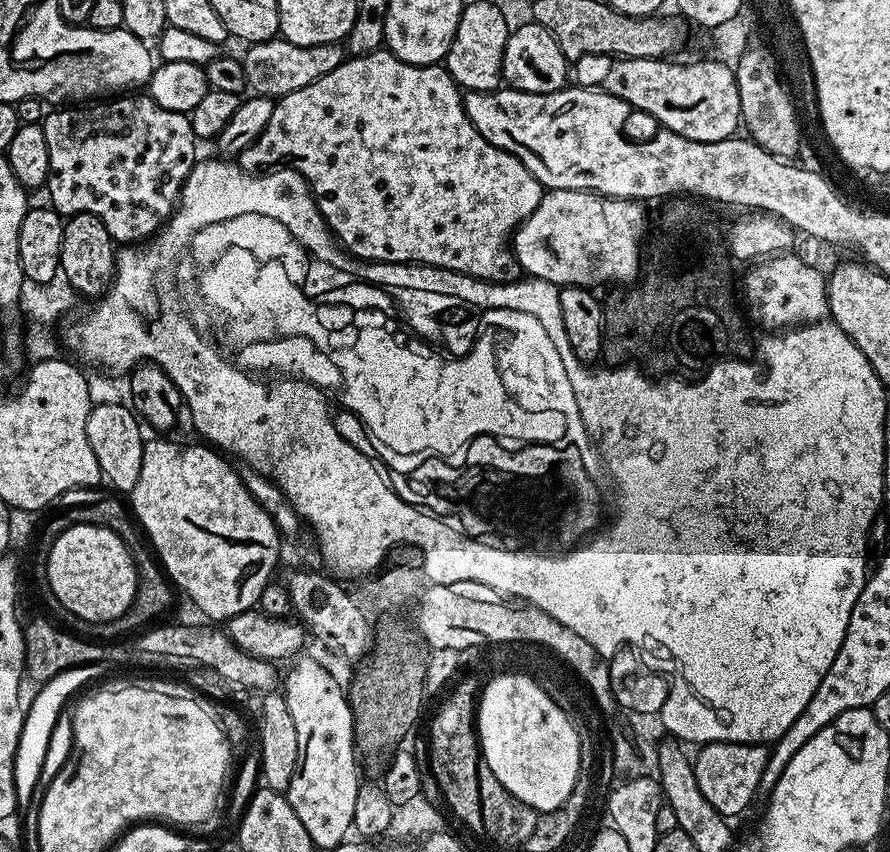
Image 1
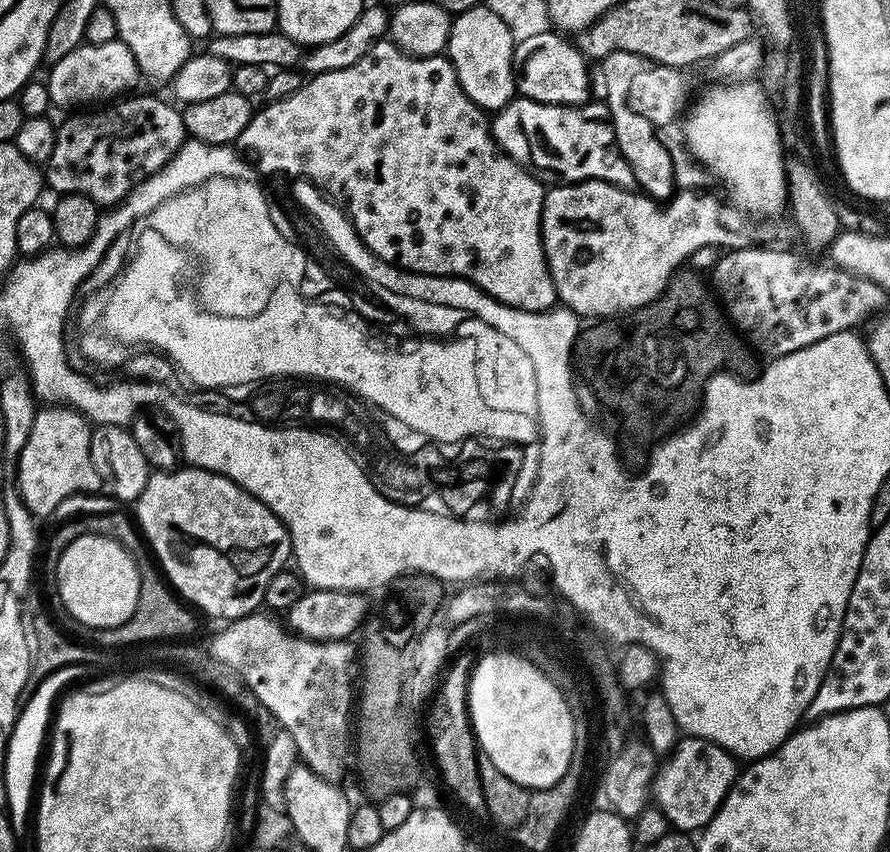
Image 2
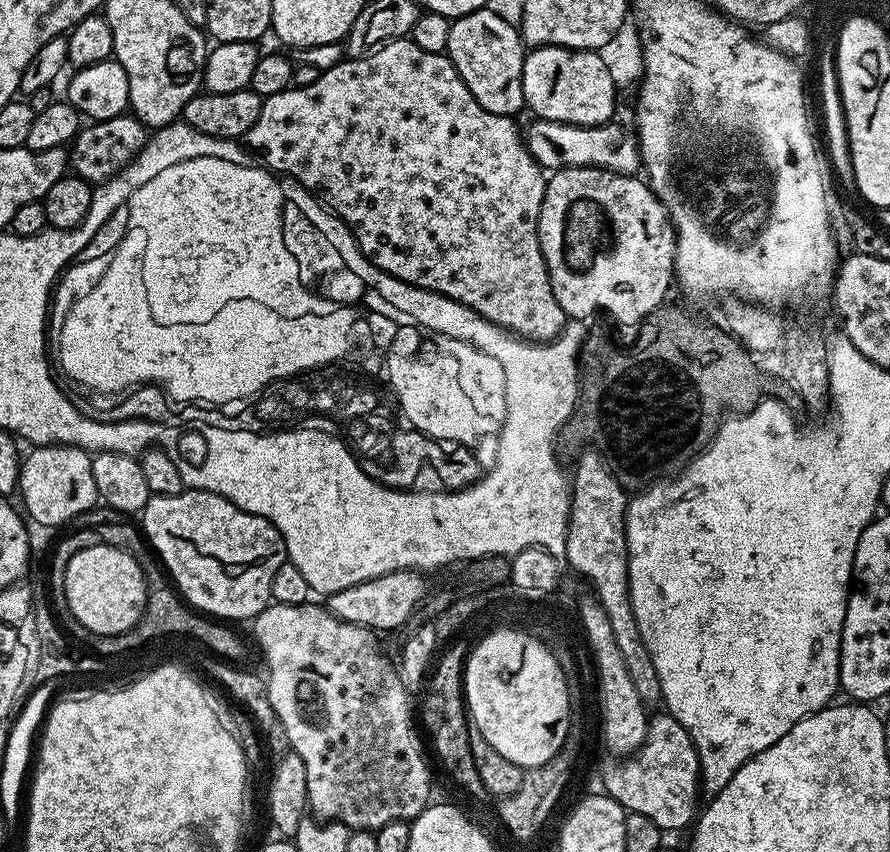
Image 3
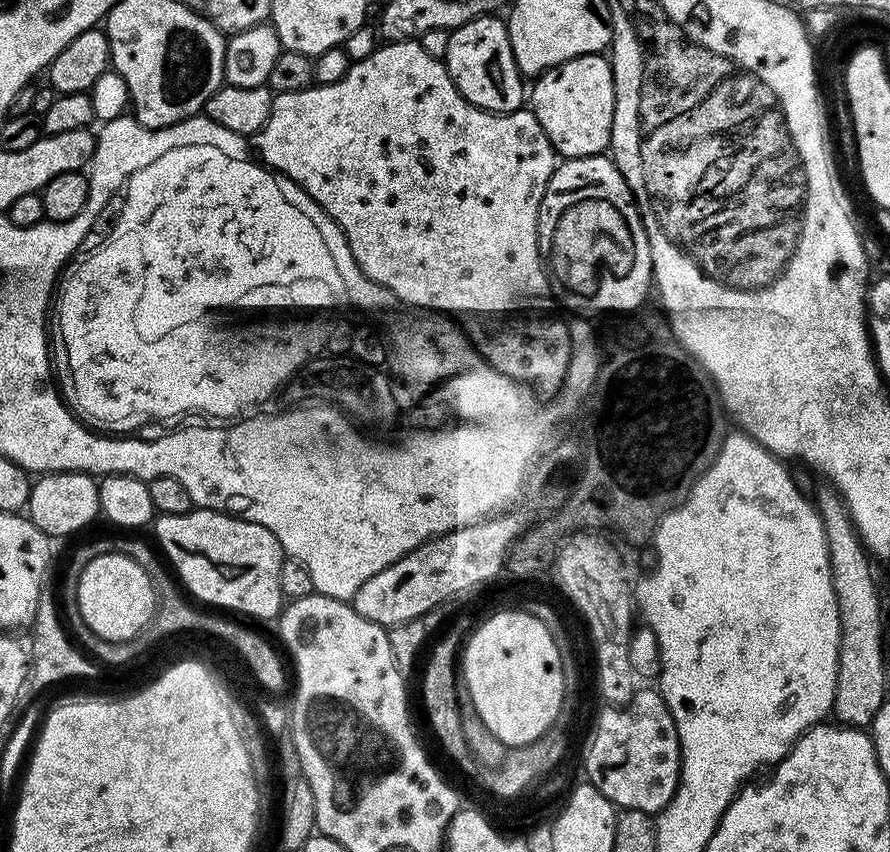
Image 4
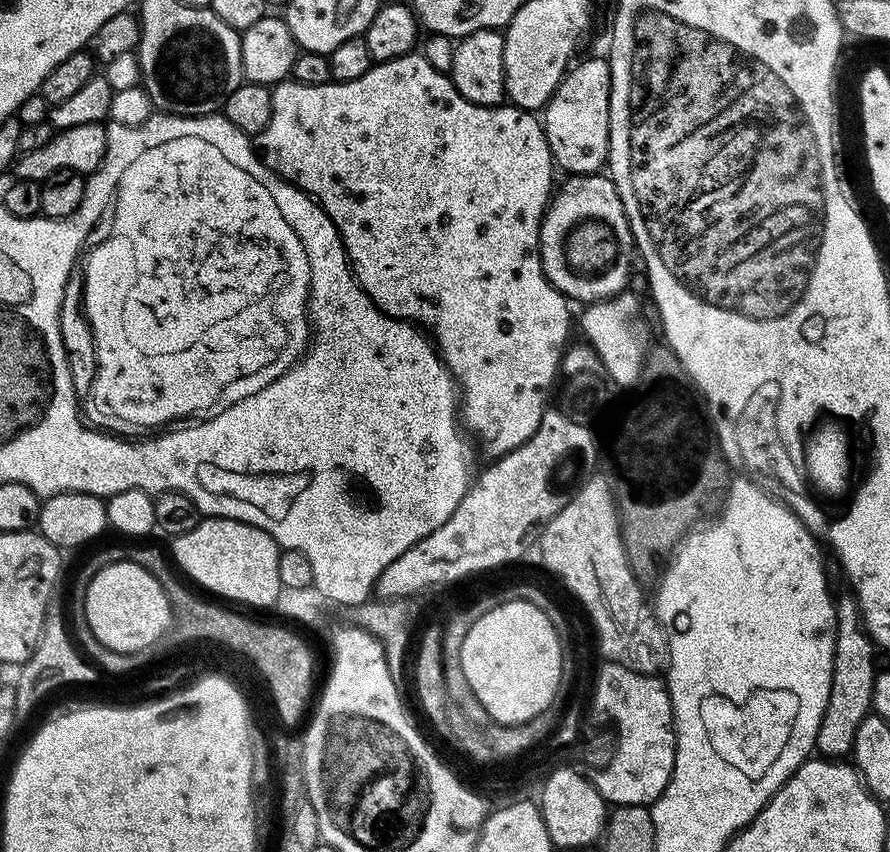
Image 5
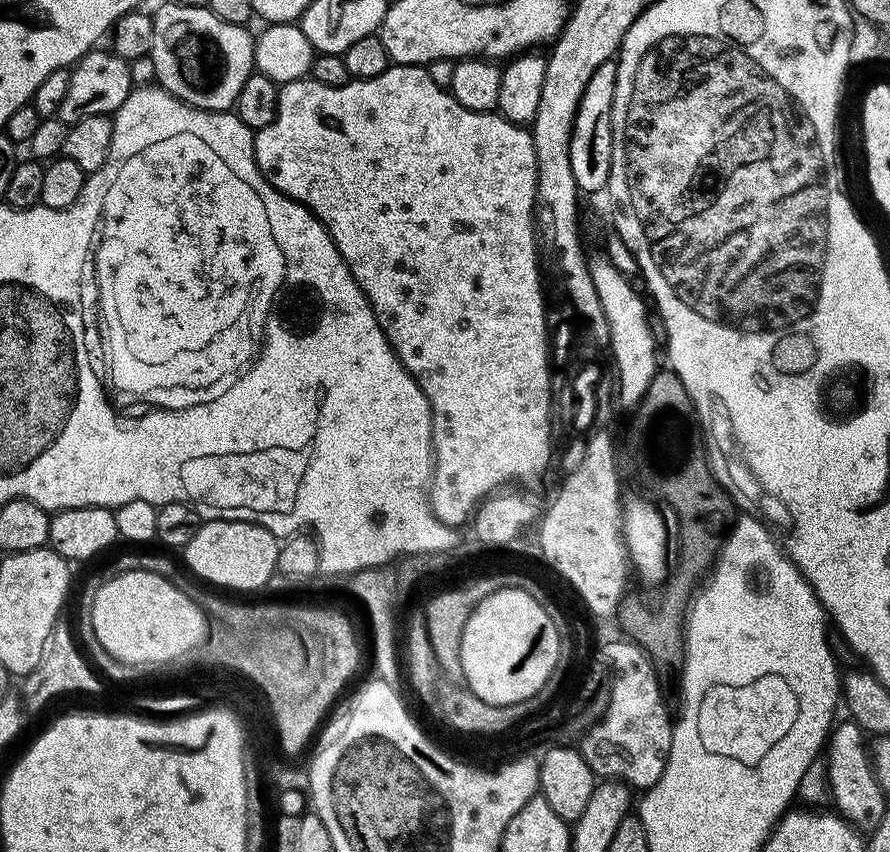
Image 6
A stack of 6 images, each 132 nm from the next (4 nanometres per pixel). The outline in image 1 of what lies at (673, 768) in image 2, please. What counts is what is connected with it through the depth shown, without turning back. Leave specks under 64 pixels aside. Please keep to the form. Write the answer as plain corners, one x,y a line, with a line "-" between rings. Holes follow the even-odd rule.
706,744
694,756
692,769
698,778
698,790
702,790
702,798
718,810
726,818
740,816
752,800
757,799
758,782
762,782
762,774
766,770
769,749
762,744

